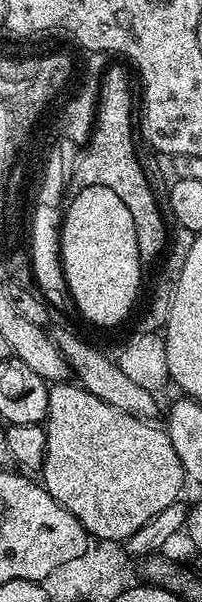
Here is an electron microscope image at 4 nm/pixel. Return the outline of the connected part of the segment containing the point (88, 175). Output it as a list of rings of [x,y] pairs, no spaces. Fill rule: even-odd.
[[[110,64],[100,80],[92,133],[85,141],[82,153],[78,152],[72,162],[68,188],[76,191],[87,187],[107,187],[115,191],[115,195],[123,199],[127,211],[131,211],[141,260],[149,263],[158,256],[157,261],[166,252],[171,241],[171,229],[165,226],[166,214],[162,202],[155,199],[147,183],[147,175],[143,175],[143,167],[139,167],[135,144],[135,101],[133,105],[133,93],[129,90],[130,70],[124,64],[121,65]]]

